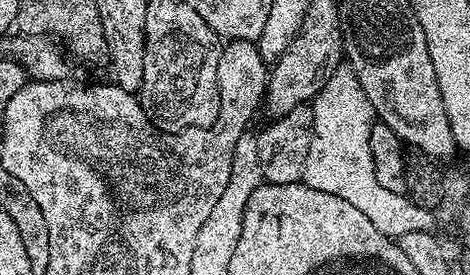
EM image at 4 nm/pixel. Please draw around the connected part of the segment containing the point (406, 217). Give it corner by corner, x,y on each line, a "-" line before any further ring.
343,68
343,76
333,75
315,97
312,112
312,142
302,181
317,192
329,192
341,200
353,204
387,238
399,239
405,232
413,232
417,226
411,218
420,217
421,211
406,194
387,192
377,181
373,152
371,151
371,127
377,119
375,112
363,110
359,94
363,89
350,69

